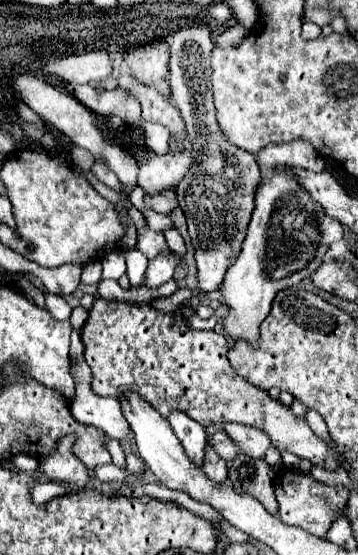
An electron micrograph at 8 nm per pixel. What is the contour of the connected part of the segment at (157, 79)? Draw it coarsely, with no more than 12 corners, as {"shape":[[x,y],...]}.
{"shape":[[168,44],[130,48],[136,80],[168,98]]}

